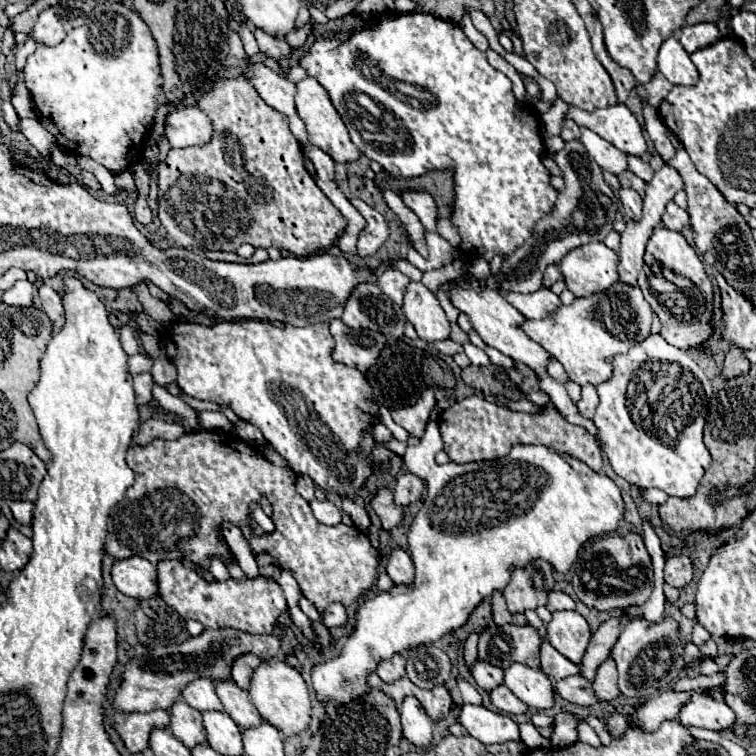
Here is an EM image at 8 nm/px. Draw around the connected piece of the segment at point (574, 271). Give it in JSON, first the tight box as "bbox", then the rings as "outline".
{"bbox":[560,242,618,296],"outline":[[[590,242],[570,250],[560,262],[560,272],[566,288],[574,296],[592,296],[604,292],[618,280],[616,264],[616,252],[602,242]]]}

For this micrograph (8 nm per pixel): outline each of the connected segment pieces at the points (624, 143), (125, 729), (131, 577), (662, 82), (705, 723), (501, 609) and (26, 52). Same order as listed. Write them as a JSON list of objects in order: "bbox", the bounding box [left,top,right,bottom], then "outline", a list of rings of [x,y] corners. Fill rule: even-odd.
[{"bbox":[566,104,646,156],"outline":[[[616,104],[612,108],[584,112],[576,106],[568,106],[566,118],[574,120],[578,126],[586,126],[596,132],[600,138],[612,142],[618,150],[642,156],[646,154],[646,140],[642,134],[642,126],[636,116],[626,108],[626,104]]]},{"bbox":[114,710,170,754],"outline":[[[152,710],[146,714],[132,712],[122,724],[116,724],[114,728],[122,738],[126,750],[130,754],[136,754],[148,748],[148,736],[152,728],[166,728],[168,722],[170,722],[170,716],[166,710]]]},{"bbox":[112,556,156,598],"outline":[[[130,556],[130,560],[116,560],[112,566],[114,586],[134,598],[152,598],[156,590],[156,564],[140,556]]]},{"bbox":[636,72,672,106],"outline":[[[656,72],[654,78],[652,78],[646,86],[638,86],[636,90],[638,90],[640,98],[646,100],[648,104],[660,106],[660,102],[662,102],[662,100],[666,98],[666,94],[672,90],[672,84],[670,84],[660,72]]]},{"bbox":[678,696,734,732],"outline":[[[694,696],[682,706],[678,720],[682,724],[722,732],[734,724],[734,710],[728,704],[716,702],[708,696]]]},{"bbox":[492,592,526,626],"outline":[[[494,592],[492,594],[492,616],[494,616],[494,622],[498,626],[502,626],[506,622],[510,622],[510,624],[526,624],[524,614],[512,614],[506,608],[506,600],[504,600],[502,592]]]},{"bbox":[15,37,37,74],"outline":[[[28,37],[26,42],[18,48],[15,53],[16,57],[16,69],[17,74],[23,72],[24,66],[26,64],[26,58],[32,54],[37,48],[37,44],[32,37]]]}]

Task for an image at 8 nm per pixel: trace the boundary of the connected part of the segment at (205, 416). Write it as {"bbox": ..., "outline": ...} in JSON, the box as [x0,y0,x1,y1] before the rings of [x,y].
{"bbox":[198,412,234,434],"outline":[[[198,412],[198,422],[206,430],[222,430],[222,432],[234,434],[232,422],[220,412]]]}

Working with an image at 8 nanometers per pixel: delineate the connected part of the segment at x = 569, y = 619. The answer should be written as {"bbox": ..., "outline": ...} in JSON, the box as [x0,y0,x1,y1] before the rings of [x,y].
{"bbox":[546,610,590,664],"outline":[[[576,610],[552,612],[552,620],[546,626],[546,640],[568,660],[580,664],[590,640],[588,622]]]}

